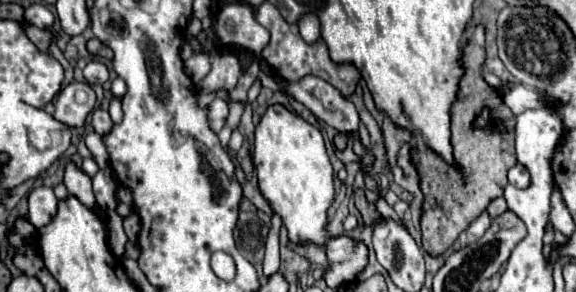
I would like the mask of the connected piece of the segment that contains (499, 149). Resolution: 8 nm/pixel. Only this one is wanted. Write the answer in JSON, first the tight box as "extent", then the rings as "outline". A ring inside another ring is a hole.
{"extent":[412,25,518,257],"outline":[[[476,25],[472,37],[462,49],[464,75],[458,83],[458,95],[450,109],[450,141],[458,167],[448,165],[438,153],[428,147],[412,151],[412,165],[420,175],[420,187],[424,193],[420,217],[422,247],[432,257],[444,253],[458,239],[458,235],[466,231],[466,227],[490,205],[490,201],[504,193],[504,187],[508,183],[506,173],[512,165],[518,163],[514,153],[514,115],[482,79],[484,55],[484,27]],[[484,105],[490,105],[496,115],[502,117],[502,123],[498,123],[496,129],[472,129],[472,121]]]}

